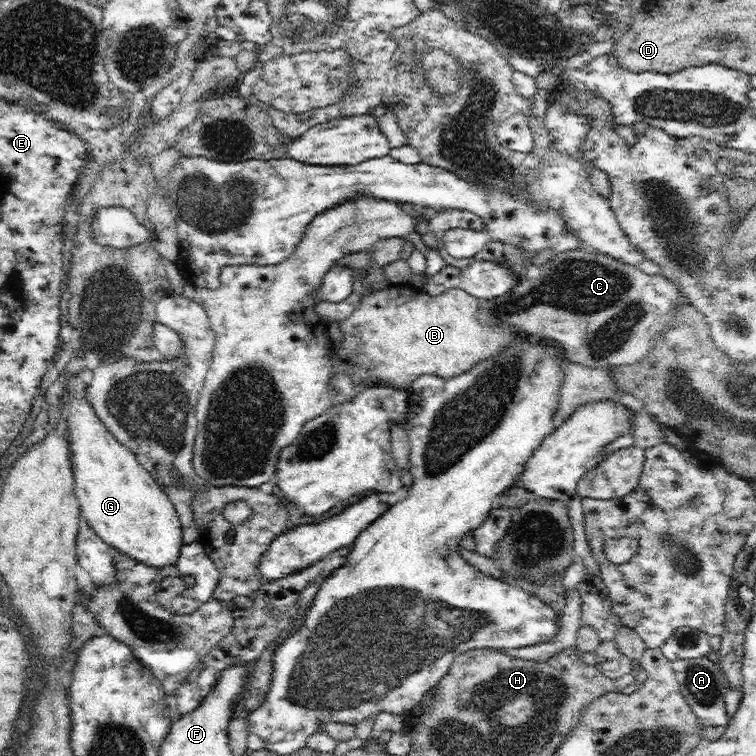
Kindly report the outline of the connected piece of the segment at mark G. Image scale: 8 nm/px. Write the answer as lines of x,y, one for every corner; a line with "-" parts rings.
77,375
66,383
63,404
68,415
64,421
69,430
71,465
81,516
107,545
132,559
156,568
175,564
183,545
183,526
175,506
136,460
136,455
120,444
100,421
84,397
87,384

